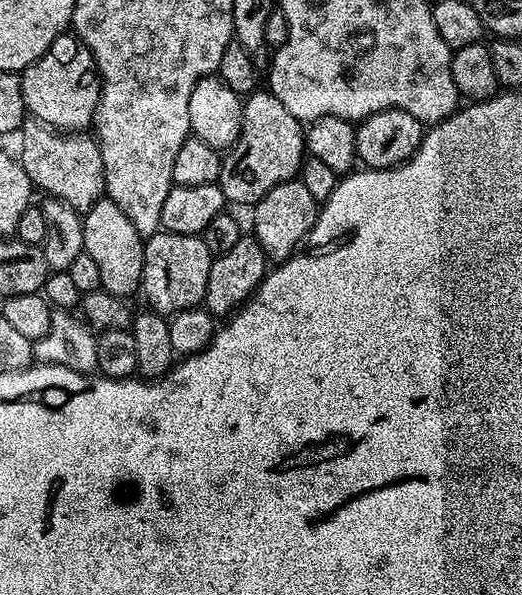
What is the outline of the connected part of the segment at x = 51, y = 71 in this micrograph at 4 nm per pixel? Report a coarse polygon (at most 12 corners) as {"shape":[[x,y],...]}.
{"shape":[[76,34],[20,72],[25,110],[50,129],[93,122],[101,77]]}

